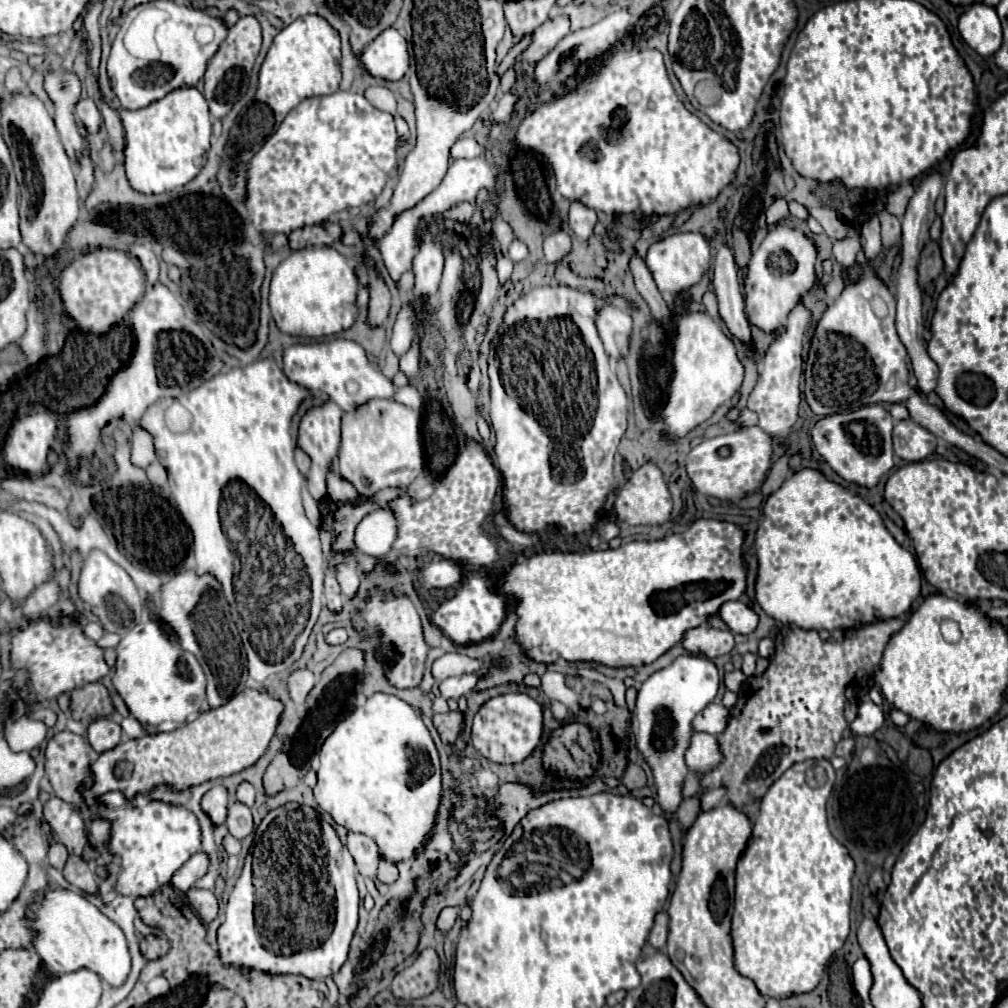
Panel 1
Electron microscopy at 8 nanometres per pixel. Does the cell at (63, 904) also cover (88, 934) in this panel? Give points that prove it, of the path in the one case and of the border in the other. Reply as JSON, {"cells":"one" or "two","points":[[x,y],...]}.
{"cells":"one","points":[[84,915]]}

